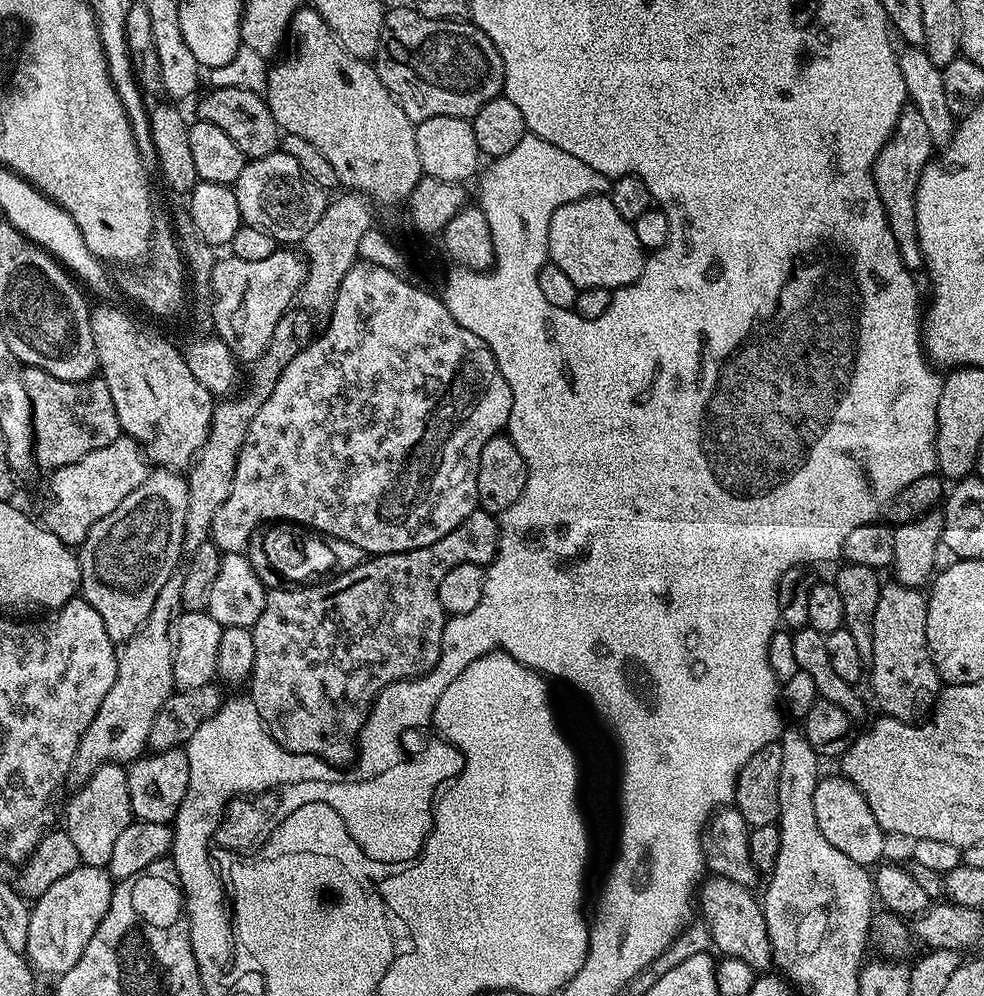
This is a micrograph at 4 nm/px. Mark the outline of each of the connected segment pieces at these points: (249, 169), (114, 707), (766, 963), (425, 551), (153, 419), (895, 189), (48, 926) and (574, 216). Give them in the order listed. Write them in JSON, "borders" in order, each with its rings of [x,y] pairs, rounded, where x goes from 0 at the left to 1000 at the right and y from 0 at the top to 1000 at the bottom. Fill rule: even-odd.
{"borders":[[[[288,151],[275,153],[261,161],[252,161],[238,188],[245,222],[262,227],[262,231],[270,231],[270,235],[289,247],[304,246],[315,227],[327,219],[334,203],[330,190],[324,189],[310,175],[307,167],[303,167],[303,163],[299,163],[299,159]]],[[[177,576],[165,588],[157,608],[138,638],[125,644],[118,661],[116,689],[104,701],[96,725],[83,737],[71,776],[72,782],[84,785],[105,767],[125,767],[142,762],[150,751],[150,738],[165,705],[173,701],[177,694],[177,673],[175,672],[175,652],[177,650],[177,628],[181,621],[181,611],[187,605],[186,577]]],[[[721,879],[709,892],[709,920],[721,932],[724,952],[732,955],[733,961],[754,962],[758,970],[780,974],[786,971],[785,951],[778,934],[776,909],[766,896],[763,891],[752,889],[742,882]]],[[[485,512],[478,516],[478,520],[474,520],[465,528],[461,528],[461,532],[457,532],[457,536],[453,536],[453,540],[445,540],[445,544],[437,544],[437,548],[429,548],[425,552],[416,554],[401,554],[391,558],[371,560],[369,564],[354,574],[346,574],[328,584],[317,584],[312,588],[288,588],[275,591],[269,597],[266,616],[262,616],[262,624],[254,632],[258,645],[254,701],[258,705],[266,725],[272,730],[272,735],[278,741],[278,745],[283,745],[283,749],[287,749],[299,757],[322,759],[330,767],[357,768],[363,762],[363,746],[370,723],[374,719],[374,712],[378,710],[386,694],[405,683],[422,683],[425,679],[432,679],[445,665],[449,649],[449,633],[453,626],[451,609],[445,604],[445,588],[449,585],[449,580],[453,580],[453,576],[457,576],[457,572],[461,572],[461,568],[471,566],[495,568],[499,566],[501,560],[504,559],[507,539],[508,527],[505,519],[499,514]]],[[[102,303],[98,306],[91,313],[98,364],[101,377],[112,392],[112,400],[116,400],[116,412],[122,421],[123,435],[140,443],[144,447],[145,457],[155,467],[167,472],[190,471],[211,439],[217,409],[215,395],[205,388],[205,384],[201,384],[201,380],[197,380],[197,376],[193,376],[193,367],[189,367],[182,348],[178,349],[173,342],[163,337],[145,333],[124,310],[113,309],[116,308],[113,304]]],[[[923,106],[913,118],[907,137],[890,156],[890,162],[886,168],[886,178],[890,184],[892,197],[896,199],[904,235],[909,235],[909,243],[917,263],[928,275],[934,274],[939,269],[939,256],[933,247],[933,235],[931,234],[931,188],[937,171],[944,161],[948,160],[948,157],[949,146],[945,130],[940,126],[940,120],[937,119],[933,110],[928,106]]],[[[82,867],[81,870],[71,873],[67,882],[59,882],[47,898],[43,898],[30,912],[30,942],[28,943],[28,955],[26,963],[38,977],[50,976],[53,982],[60,982],[83,962],[83,954],[87,954],[87,946],[96,942],[96,934],[100,934],[100,926],[108,922],[108,914],[112,914],[116,885],[110,878],[109,871],[97,871],[90,867]]],[[[600,196],[590,201],[581,202],[564,211],[559,220],[557,260],[579,283],[583,283],[586,290],[591,289],[632,289],[642,285],[650,278],[654,270],[657,250],[648,243],[648,235],[644,235],[641,221],[632,219],[628,211],[624,211],[624,203],[618,201],[617,196]]]]}

